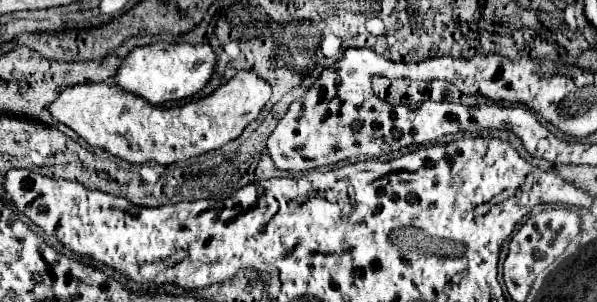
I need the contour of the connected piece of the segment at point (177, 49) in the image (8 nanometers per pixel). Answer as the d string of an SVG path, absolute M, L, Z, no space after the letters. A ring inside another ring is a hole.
M156 42L150 46L138 46L122 60L118 70L114 72L112 86L144 98L152 106L162 106L170 100L182 100L186 96L200 92L212 76L214 60L216 56L208 44L194 46L186 42Z

